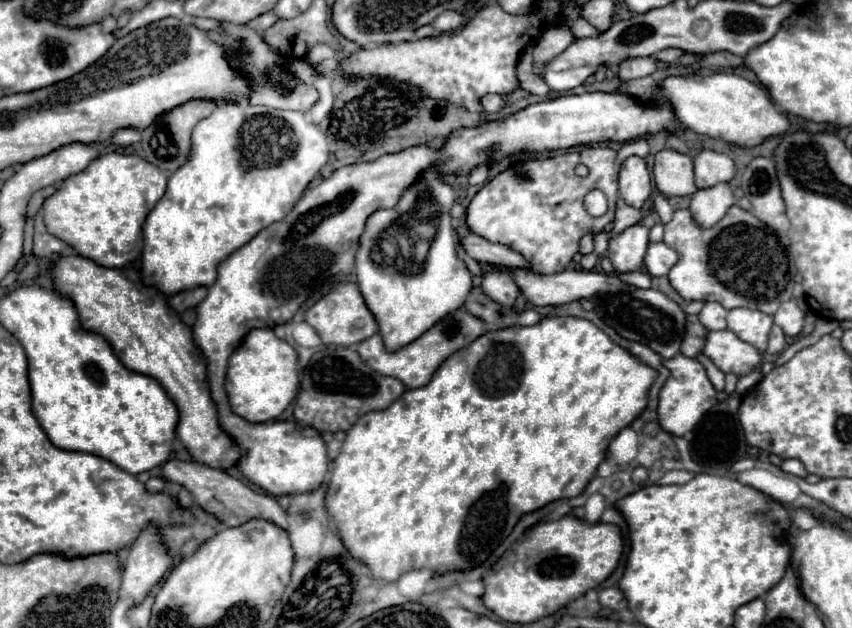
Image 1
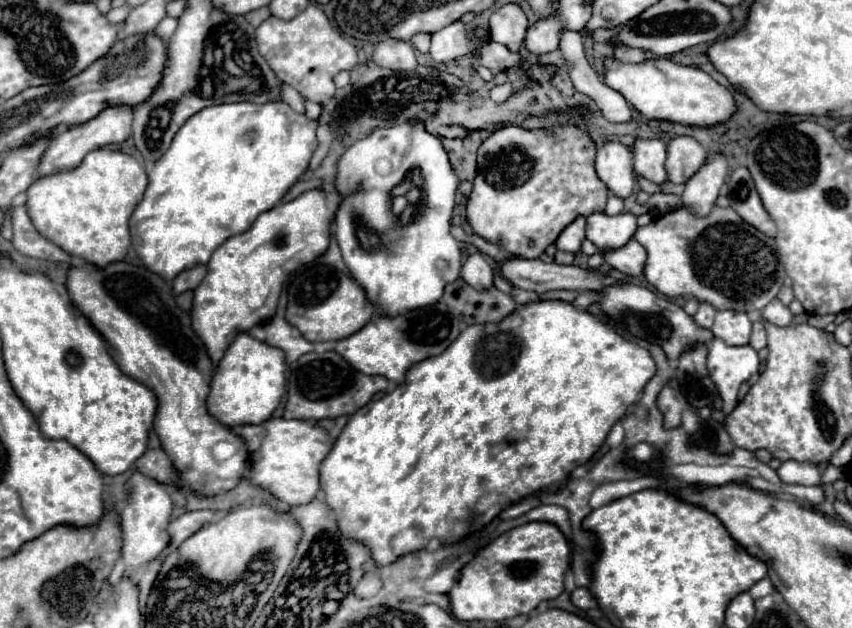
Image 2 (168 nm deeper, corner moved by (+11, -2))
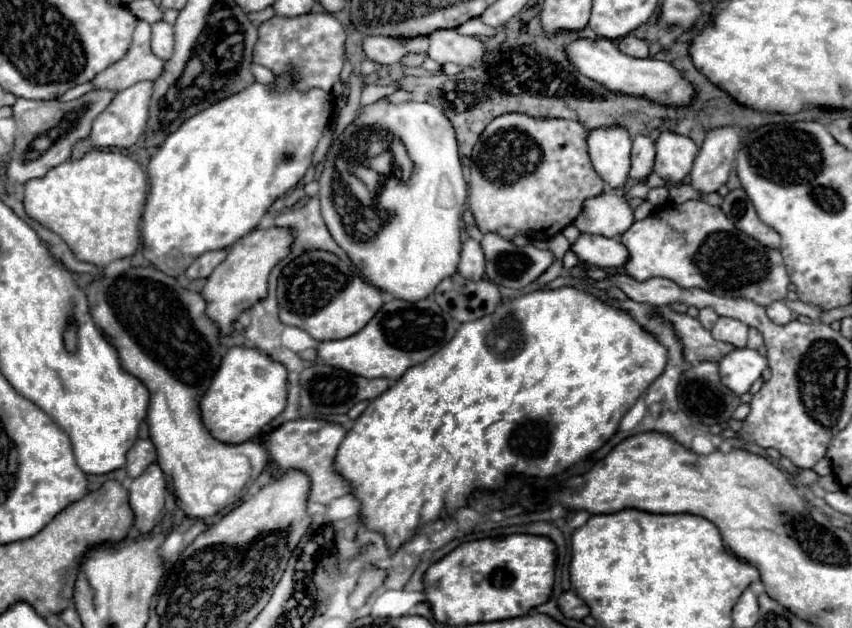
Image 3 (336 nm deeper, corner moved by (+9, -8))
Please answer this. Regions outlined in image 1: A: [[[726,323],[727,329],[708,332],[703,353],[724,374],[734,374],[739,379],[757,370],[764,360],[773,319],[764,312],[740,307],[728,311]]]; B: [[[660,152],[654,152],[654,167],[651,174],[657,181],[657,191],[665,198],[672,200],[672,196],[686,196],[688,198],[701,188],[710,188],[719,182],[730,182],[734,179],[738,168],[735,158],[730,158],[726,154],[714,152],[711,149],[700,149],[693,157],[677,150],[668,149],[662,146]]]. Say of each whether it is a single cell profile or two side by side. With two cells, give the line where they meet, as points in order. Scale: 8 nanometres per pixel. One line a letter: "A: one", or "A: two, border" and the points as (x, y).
A: two, border (727, 329), (735, 333), (743, 341), (757, 347), (763, 353)
B: two, border (692, 157), (692, 178), (698, 189)

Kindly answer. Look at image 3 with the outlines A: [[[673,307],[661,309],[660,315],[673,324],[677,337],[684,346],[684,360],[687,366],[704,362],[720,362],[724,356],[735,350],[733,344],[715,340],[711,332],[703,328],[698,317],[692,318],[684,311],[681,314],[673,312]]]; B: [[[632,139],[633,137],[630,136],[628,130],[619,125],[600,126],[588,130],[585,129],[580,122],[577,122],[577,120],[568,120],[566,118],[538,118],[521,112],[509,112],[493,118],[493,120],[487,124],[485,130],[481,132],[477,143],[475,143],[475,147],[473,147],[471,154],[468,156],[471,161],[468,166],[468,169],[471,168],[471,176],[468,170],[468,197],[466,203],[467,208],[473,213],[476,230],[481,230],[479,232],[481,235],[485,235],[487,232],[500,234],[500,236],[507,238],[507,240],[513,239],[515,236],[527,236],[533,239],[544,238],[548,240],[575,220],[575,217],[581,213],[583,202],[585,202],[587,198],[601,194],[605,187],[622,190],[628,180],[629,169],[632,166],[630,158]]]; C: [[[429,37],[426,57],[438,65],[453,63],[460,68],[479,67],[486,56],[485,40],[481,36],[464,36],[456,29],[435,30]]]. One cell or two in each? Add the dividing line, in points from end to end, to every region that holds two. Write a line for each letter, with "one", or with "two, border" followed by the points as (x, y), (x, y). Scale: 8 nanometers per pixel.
A: one
B: two, border (589, 130), (585, 140), (590, 163), (606, 186)
C: one

